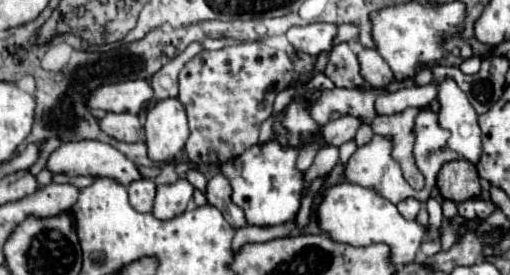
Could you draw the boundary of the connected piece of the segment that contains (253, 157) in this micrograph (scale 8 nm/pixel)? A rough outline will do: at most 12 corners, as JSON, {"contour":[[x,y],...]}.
{"contour":[[252,146],[222,174],[250,226],[300,208],[298,150]]}

